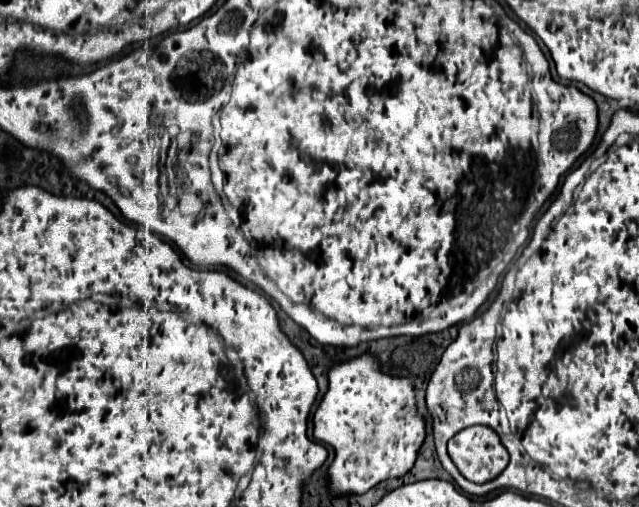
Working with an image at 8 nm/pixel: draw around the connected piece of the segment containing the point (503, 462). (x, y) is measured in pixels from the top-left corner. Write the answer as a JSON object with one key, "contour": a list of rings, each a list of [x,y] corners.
{"contour":[[[482,425],[456,433],[448,441],[447,451],[458,471],[474,483],[492,481],[508,465],[508,451],[498,433]]]}

